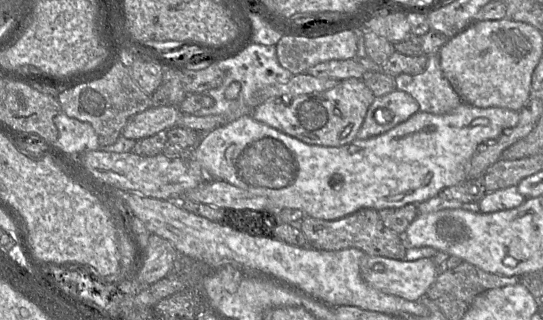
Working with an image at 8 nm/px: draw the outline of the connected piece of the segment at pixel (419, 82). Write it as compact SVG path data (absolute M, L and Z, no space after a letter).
M439 51L429 55L428 65L422 73L400 74L394 79L396 89L411 95L417 101L419 111L442 115L463 103L443 74Z

